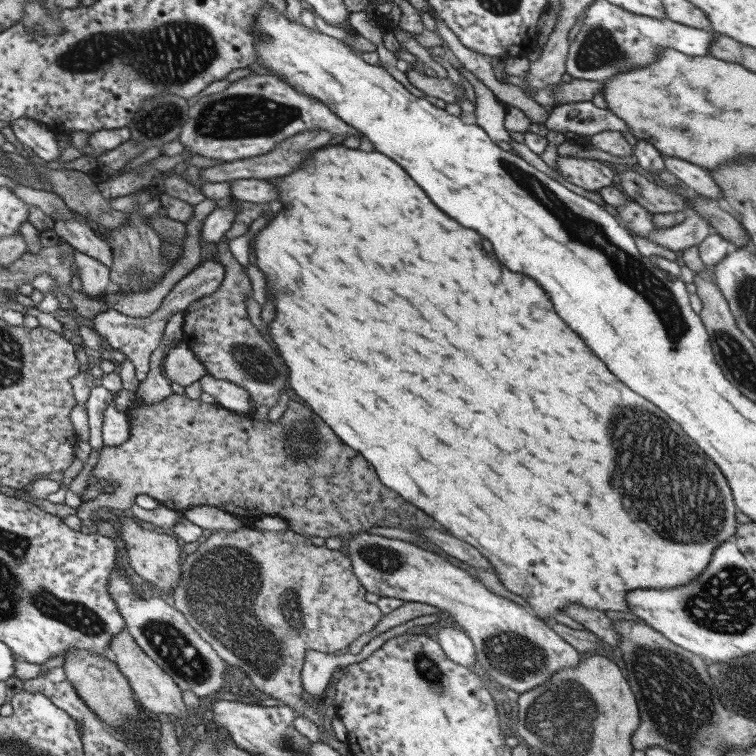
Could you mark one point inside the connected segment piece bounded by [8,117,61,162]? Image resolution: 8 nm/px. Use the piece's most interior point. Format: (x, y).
(32, 134)

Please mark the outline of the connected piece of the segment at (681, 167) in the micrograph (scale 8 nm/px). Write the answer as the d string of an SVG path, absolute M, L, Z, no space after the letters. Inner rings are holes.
M660 155L665 170L676 176L683 184L686 184L692 192L704 198L709 198L709 200L716 201L721 198L719 185L715 183L709 171L675 156Z

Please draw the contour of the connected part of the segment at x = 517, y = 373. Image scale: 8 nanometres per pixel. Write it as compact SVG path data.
M341 144L326 145L325 147L313 150L311 154L307 154L303 158L303 162L287 176L277 176L273 179L268 179L275 187L279 188L279 198L287 210L277 212L277 216L267 224L267 228L261 230L261 234L257 233L253 236L249 246L253 246L255 252L255 264L259 266L259 270L265 274L267 280L267 288L275 290L271 292L273 296L277 296L273 300L275 304L275 318L269 324L269 332L271 336L267 339L277 350L278 355L283 359L284 364L287 364L287 386L291 388L295 395L302 398L306 406L309 407L328 427L351 449L359 452L363 458L372 464L380 483L383 483L387 488L395 491L408 504L423 511L427 516L431 516L435 522L438 522L443 528L447 529L449 534L455 538L467 542L479 551L479 554L493 566L497 578L505 587L521 598L525 598L525 602L531 606L533 614L538 619L544 622L552 622L551 616L555 616L558 612L569 604L579 604L583 608L593 608L599 612L605 610L617 610L617 612L627 612L627 603L625 603L625 594L629 590L667 590L667 588L675 588L675 586L683 586L687 582L691 582L693 578L697 578L705 566L709 564L711 552L729 536L735 534L735 506L731 502L731 491L728 487L725 477L717 470L717 465L711 460L707 460L708 456L703 456L703 452L699 452L699 448L695 448L695 444L683 434L683 430L675 424L671 418L663 416L663 412L659 412L659 408L651 406L647 400L643 400L641 396L637 396L635 392L631 392L625 384L621 384L619 380L615 380L615 376L611 376L607 372L607 368L603 368L603 362L599 358L595 358L595 354L591 350L585 348L583 340L567 328L567 324L553 312L553 306L547 298L547 294L543 292L543 288L519 274L519 272L509 272L507 268L503 268L499 264L499 260L495 260L493 254L485 252L481 248L481 238L477 232L471 232L471 228L463 228L461 224L457 224L455 220L451 220L449 216L445 216L443 212L439 212L439 208L435 208L427 196L423 194L423 190L407 176L407 172L391 160L389 157L373 150L371 152L363 152L362 150L349 149Z

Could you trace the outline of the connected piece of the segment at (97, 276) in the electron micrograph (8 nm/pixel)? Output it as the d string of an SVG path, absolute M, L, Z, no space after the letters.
M74 250L72 261L77 265L81 292L89 299L101 297L110 288L109 272L102 263Z

